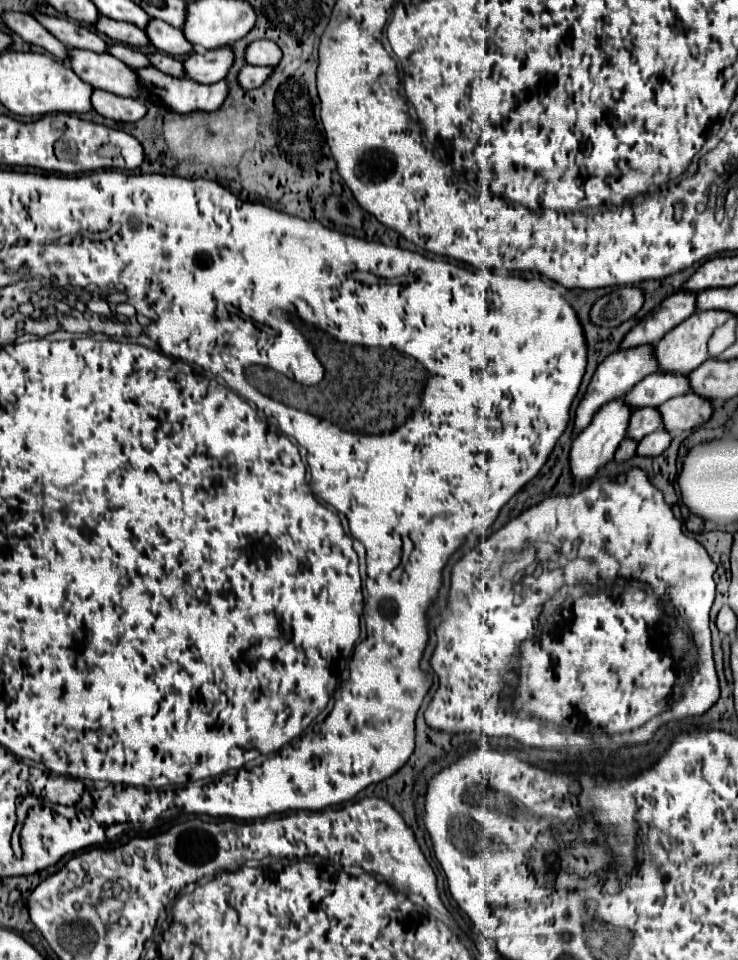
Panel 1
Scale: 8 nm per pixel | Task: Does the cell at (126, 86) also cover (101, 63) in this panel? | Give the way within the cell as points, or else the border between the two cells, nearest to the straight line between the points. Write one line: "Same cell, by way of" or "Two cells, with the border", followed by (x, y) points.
Same cell, by way of (115, 75)

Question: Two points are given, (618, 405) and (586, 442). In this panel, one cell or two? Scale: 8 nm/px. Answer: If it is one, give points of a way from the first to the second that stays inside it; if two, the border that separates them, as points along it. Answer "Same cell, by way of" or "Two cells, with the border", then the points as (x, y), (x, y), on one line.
Same cell, by way of (602, 420)

